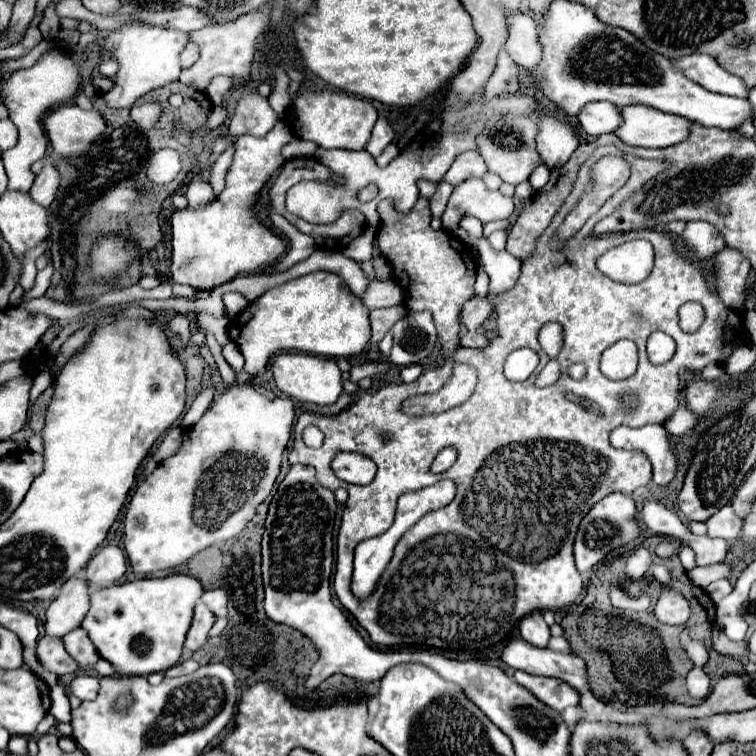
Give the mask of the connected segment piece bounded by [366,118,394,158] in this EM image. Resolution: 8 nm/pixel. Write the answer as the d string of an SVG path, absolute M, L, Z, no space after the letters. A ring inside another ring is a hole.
M378 118L378 122L374 124L370 142L366 144L366 150L368 150L374 158L378 158L392 140L394 140L394 132L392 132L390 124L388 124L384 118Z

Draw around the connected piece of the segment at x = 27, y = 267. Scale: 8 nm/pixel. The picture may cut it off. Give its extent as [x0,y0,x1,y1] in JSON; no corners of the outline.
[19,240,47,293]

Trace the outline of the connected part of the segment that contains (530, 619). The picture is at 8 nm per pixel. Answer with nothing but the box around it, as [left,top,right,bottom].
[518,612,550,648]

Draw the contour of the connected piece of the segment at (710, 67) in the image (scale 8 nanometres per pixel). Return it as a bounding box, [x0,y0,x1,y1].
[674,54,748,96]

